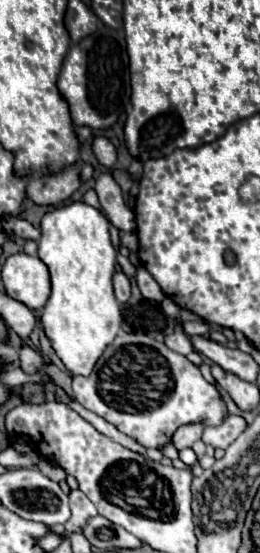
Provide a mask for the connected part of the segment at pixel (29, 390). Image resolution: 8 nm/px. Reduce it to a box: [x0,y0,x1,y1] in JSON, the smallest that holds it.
[20,380,44,402]

